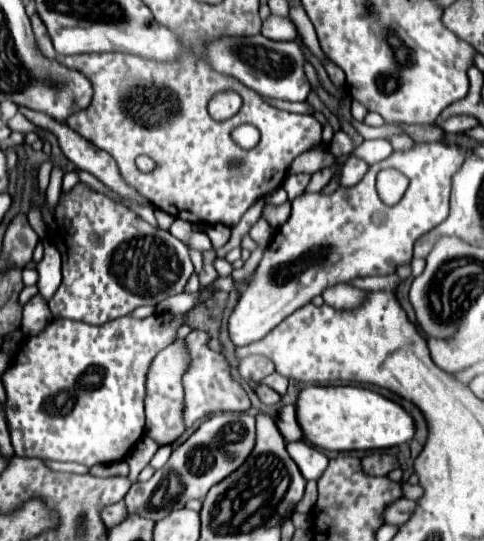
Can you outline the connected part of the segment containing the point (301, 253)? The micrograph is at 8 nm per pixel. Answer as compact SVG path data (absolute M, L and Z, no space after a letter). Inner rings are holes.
M416 144L412 150L406 152L394 152L390 158L372 164L366 176L350 188L340 186L334 194L302 194L292 200L292 214L290 220L276 230L272 242L268 244L248 288L244 288L244 296L240 294L240 300L230 316L228 330L230 338L236 346L246 346L250 342L256 342L264 338L272 328L276 328L286 316L290 316L300 306L308 304L314 296L320 296L326 288L338 284L338 282L350 282L354 278L364 276L382 276L382 274L394 274L396 268L404 262L412 260L412 246L414 242L436 228L440 222L448 216L448 196L450 196L450 184L452 174L462 166L468 150L462 146L448 146L448 144ZM382 168L396 168L400 170L408 180L410 186L404 192L402 200L396 206L386 206L380 196L376 194L376 174Z

